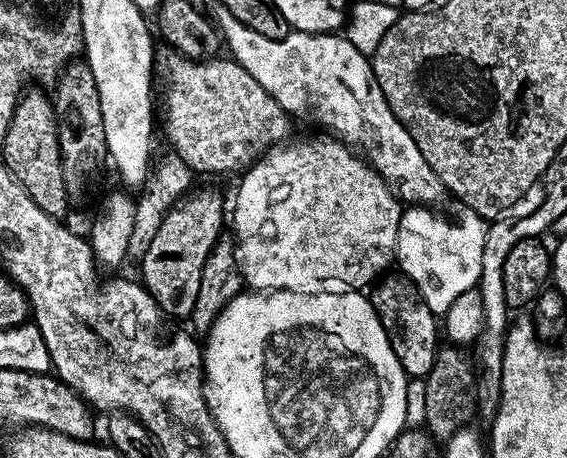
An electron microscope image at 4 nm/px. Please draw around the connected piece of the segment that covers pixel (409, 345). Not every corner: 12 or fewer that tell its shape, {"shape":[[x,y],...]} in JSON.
{"shape":[[401,272],[368,297],[410,378],[439,347],[436,315]]}

